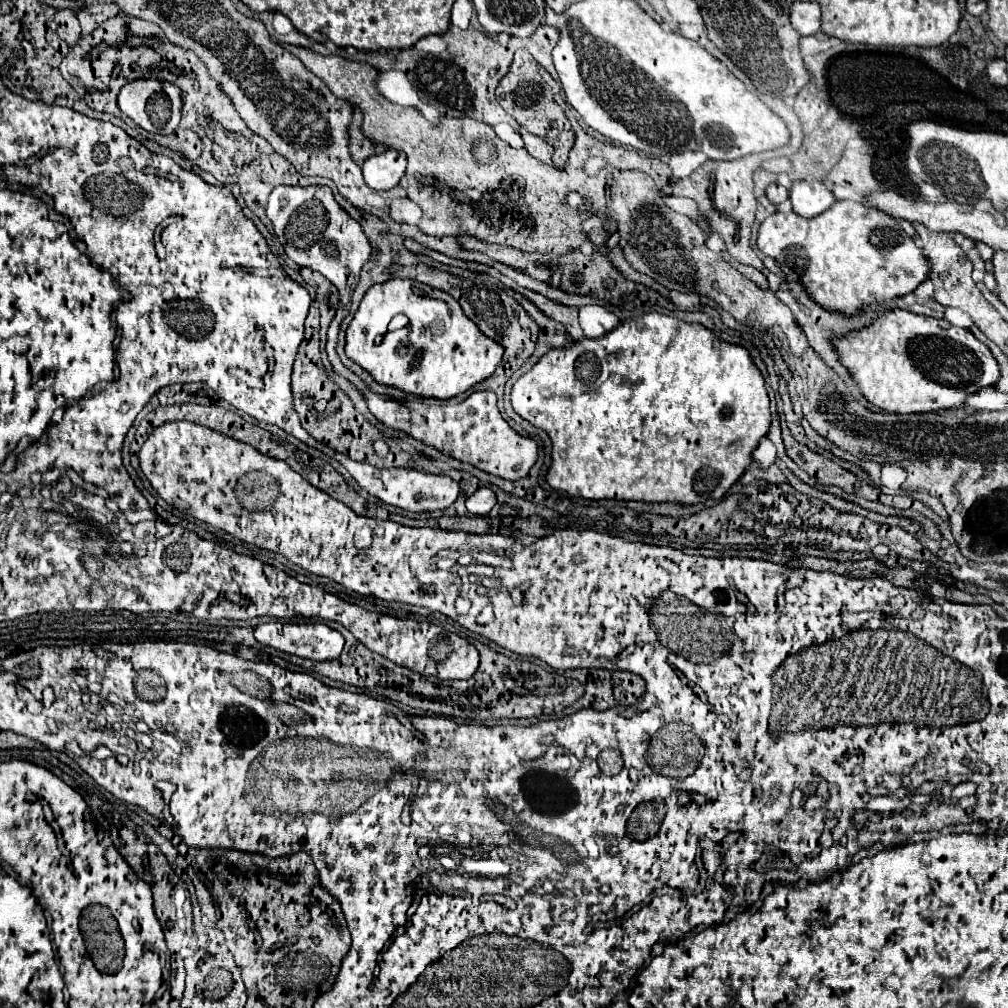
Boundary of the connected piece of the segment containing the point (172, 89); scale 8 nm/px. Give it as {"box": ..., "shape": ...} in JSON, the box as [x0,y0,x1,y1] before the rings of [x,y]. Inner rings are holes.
{"box":[118,79,182,135],"shape":[[[134,79],[126,83],[120,93],[118,93],[118,107],[142,129],[150,133],[162,133],[168,135],[172,133],[180,119],[182,119],[182,91],[170,83],[170,81],[160,81],[160,79]]]}

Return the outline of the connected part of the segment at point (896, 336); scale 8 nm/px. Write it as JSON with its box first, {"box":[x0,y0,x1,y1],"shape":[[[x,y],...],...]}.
{"box":[832,309,1000,413],"shape":[[[888,309],[868,327],[832,337],[840,363],[848,369],[860,393],[876,407],[888,413],[928,413],[964,405],[964,399],[982,387],[994,385],[1000,377],[990,349],[980,343],[968,329],[954,327],[944,319],[916,315],[904,309]]]}

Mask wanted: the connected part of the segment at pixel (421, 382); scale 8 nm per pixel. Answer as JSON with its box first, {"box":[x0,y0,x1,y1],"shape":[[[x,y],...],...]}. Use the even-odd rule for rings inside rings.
{"box":[346,279,504,399],"shape":[[[390,279],[382,285],[372,285],[366,295],[362,297],[362,303],[352,319],[352,323],[348,325],[346,331],[346,355],[362,365],[378,383],[384,385],[394,385],[396,389],[402,389],[406,393],[414,393],[420,397],[434,397],[434,399],[450,399],[456,397],[464,391],[468,391],[470,387],[474,387],[476,383],[488,379],[496,367],[502,361],[502,353],[504,347],[498,345],[494,339],[488,339],[462,311],[462,307],[458,305],[458,301],[454,297],[450,297],[446,291],[434,289],[430,285],[418,283],[418,281],[410,281],[410,279]],[[394,315],[406,315],[408,317],[408,325],[404,329],[404,333],[396,331],[396,333],[388,333],[388,323]],[[376,337],[382,337],[382,343],[376,345]]]}

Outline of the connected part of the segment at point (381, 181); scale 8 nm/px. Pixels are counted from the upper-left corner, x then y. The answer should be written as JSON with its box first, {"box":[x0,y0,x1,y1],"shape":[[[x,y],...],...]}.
{"box":[362,149,406,191],"shape":[[[386,149],[382,153],[370,155],[362,165],[366,185],[376,191],[396,187],[404,177],[404,171],[406,171],[406,155],[398,149]]]}

